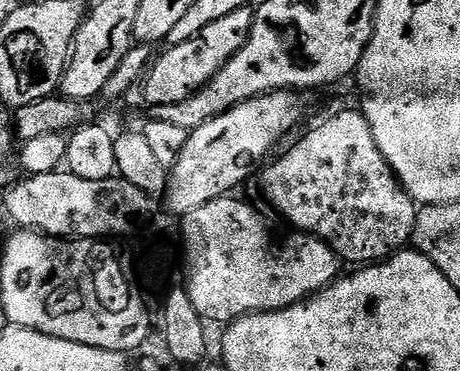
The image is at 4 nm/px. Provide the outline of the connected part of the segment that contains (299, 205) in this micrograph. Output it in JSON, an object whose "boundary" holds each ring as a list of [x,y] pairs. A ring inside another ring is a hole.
{"boundary":[[[357,108],[328,118],[292,146],[279,161],[273,161],[262,173],[262,193],[267,203],[290,224],[287,226],[314,233],[321,241],[327,241],[343,262],[351,261],[354,267],[365,267],[403,252],[411,244],[419,206],[391,172],[390,165],[376,147],[366,116]]]}

